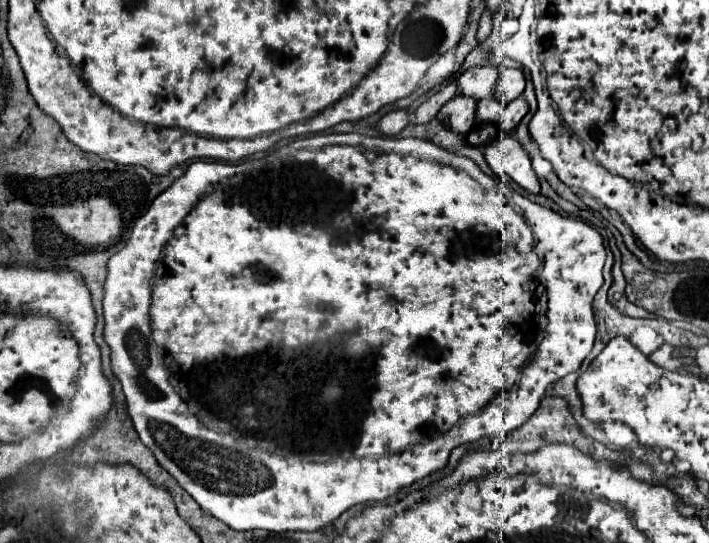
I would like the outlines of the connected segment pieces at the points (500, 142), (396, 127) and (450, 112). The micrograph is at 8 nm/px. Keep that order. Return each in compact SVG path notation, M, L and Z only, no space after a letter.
M502 134L484 148L484 158L498 174L510 176L524 190L538 194L540 180L532 168L530 156L512 134Z
M394 110L394 112L388 112L380 120L378 130L386 136L398 136L406 126L408 126L408 112L406 110Z
M464 94L454 96L442 106L442 110L438 112L438 120L458 134L470 132L476 122L476 100Z

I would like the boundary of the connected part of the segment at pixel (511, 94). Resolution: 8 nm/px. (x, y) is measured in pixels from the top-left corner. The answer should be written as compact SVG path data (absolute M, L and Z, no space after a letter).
M502 68L494 96L500 102L508 104L510 100L518 98L522 92L524 92L524 74L522 74L522 70L518 70L518 68Z

